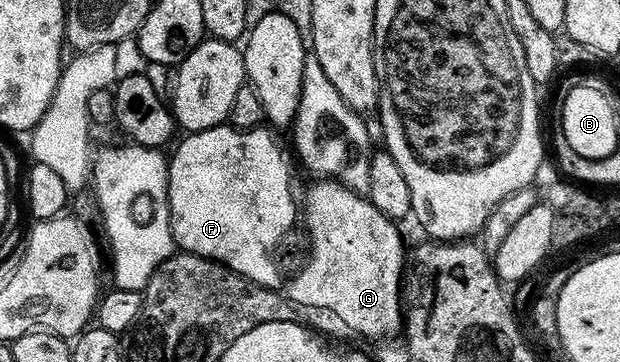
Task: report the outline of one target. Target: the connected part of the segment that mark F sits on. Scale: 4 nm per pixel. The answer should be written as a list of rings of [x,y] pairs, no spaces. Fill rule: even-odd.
[[[225,123],[216,125],[212,129],[203,129],[197,133],[188,133],[185,141],[170,153],[168,163],[168,222],[172,228],[172,240],[177,250],[185,253],[197,253],[203,257],[208,257],[212,261],[220,261],[226,267],[230,267],[238,275],[250,279],[267,289],[279,290],[280,269],[276,266],[276,261],[271,257],[271,253],[280,245],[280,240],[292,229],[292,224],[298,221],[298,197],[292,194],[292,165],[288,162],[288,157],[284,154],[284,149],[280,146],[280,141],[275,137],[277,134],[271,128],[261,127],[259,129],[233,129],[231,125]]]

